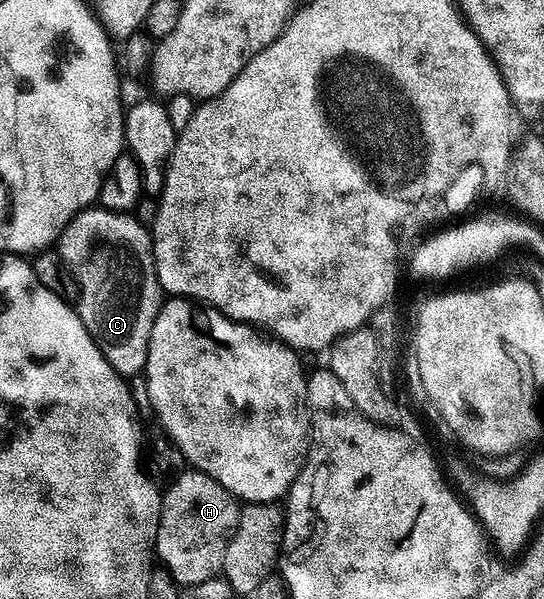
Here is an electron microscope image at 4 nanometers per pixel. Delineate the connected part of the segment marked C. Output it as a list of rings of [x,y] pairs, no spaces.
[[[90,206],[84,208],[75,218],[71,218],[71,222],[61,231],[55,250],[64,258],[65,265],[69,268],[75,292],[77,288],[75,307],[79,318],[83,326],[87,326],[103,358],[107,358],[107,362],[111,362],[113,369],[123,377],[142,375],[151,342],[151,326],[155,326],[155,318],[163,303],[163,291],[156,276],[150,229],[142,224],[136,215]]]

